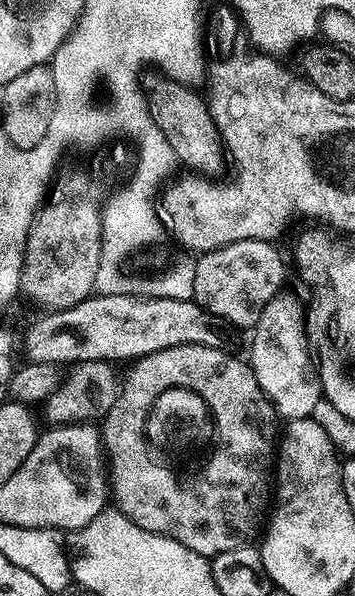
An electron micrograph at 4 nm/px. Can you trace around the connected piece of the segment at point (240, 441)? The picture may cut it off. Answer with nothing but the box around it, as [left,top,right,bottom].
[100,344,276,560]

